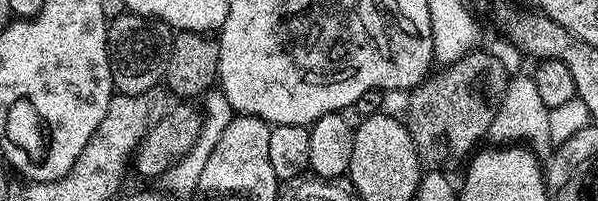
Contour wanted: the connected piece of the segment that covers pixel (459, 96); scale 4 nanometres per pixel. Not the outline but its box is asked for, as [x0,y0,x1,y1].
[406,50,510,171]

